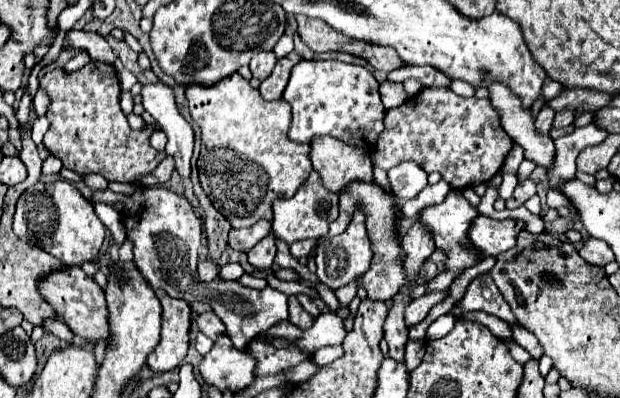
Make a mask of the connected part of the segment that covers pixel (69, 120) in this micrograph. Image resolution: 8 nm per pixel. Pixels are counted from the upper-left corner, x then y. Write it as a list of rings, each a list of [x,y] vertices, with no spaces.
[[[91,60],[71,74],[49,70],[41,76],[39,84],[51,98],[47,112],[51,128],[45,134],[43,144],[53,156],[61,158],[63,168],[83,176],[101,174],[109,182],[135,182],[151,174],[165,158],[165,152],[157,152],[149,144],[151,126],[143,130],[129,128],[127,116],[119,106],[119,80],[111,64]]]

